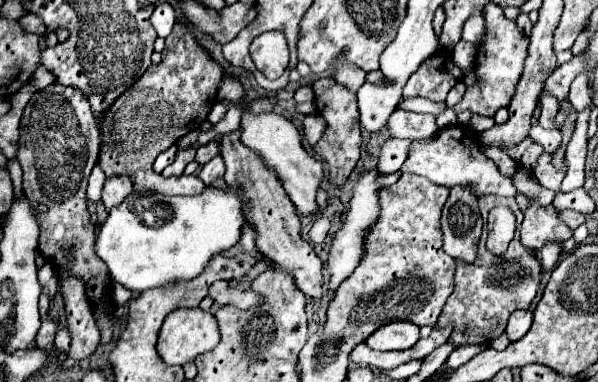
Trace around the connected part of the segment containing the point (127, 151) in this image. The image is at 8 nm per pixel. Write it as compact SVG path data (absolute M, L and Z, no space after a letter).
M175 24L173 32L165 40L163 60L157 66L149 66L147 74L115 100L99 124L103 140L99 166L105 170L105 174L127 174L133 178L137 190L151 190L165 196L201 194L201 190L209 186L225 188L223 178L205 184L197 174L164 178L153 172L153 160L157 154L167 150L191 130L197 130L197 126L207 120L207 114L217 100L221 74L223 70L209 60L207 52L195 40L191 30L185 24Z

